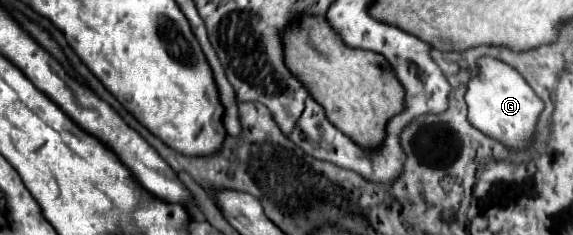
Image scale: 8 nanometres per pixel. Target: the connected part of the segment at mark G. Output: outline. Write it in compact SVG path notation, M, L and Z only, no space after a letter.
M488 55L480 57L476 63L478 63L478 73L470 77L464 95L468 105L468 121L486 135L502 143L508 143L514 149L528 147L534 135L538 115L544 107L542 101L536 97L532 87L514 67Z

